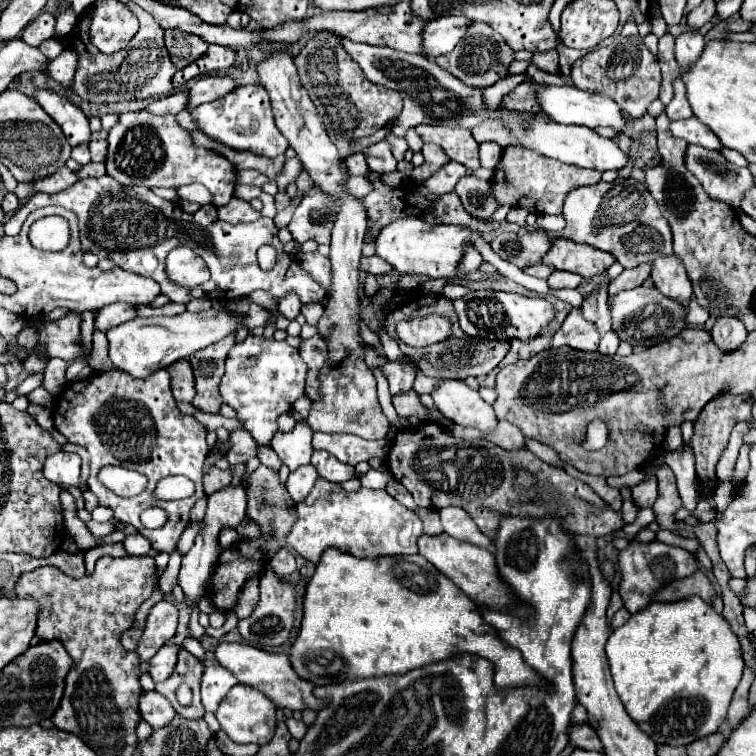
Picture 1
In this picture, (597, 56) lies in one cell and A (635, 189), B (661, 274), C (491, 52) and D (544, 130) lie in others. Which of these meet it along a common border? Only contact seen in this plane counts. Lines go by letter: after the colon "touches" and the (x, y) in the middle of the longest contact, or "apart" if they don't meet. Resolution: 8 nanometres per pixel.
A: apart
B: apart
C: apart
D: apart

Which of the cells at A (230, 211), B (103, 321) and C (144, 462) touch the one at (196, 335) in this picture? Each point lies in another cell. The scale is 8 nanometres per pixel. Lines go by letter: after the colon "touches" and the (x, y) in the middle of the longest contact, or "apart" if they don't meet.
A: apart
B: touches (120, 324)
C: touches (139, 377)

